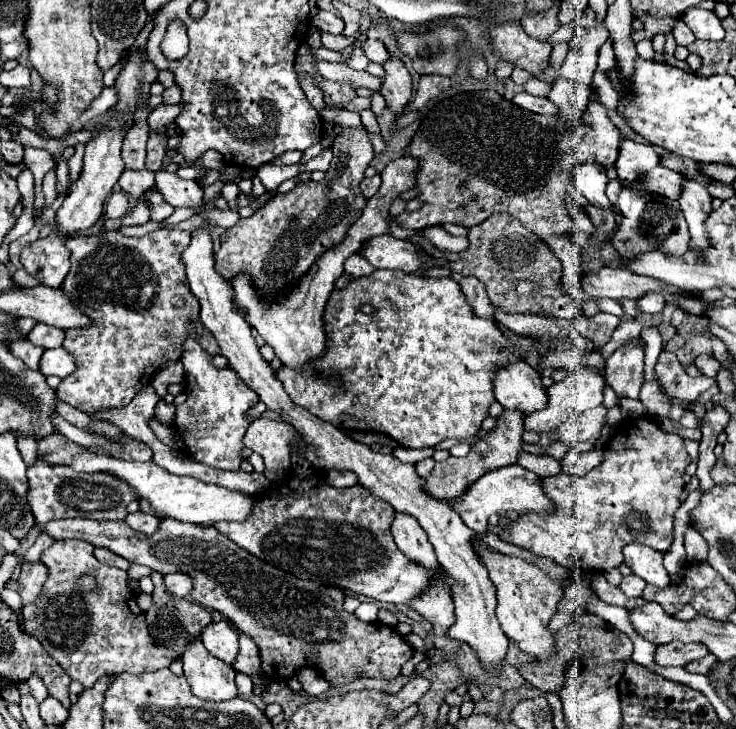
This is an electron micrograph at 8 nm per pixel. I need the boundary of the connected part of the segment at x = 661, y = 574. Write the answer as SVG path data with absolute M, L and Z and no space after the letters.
M632 542L624 546L624 564L640 578L644 578L648 584L666 588L670 580L664 564L662 564L662 554L652 550L650 546Z

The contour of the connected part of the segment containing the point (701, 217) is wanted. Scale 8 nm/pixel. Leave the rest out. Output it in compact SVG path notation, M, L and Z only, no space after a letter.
M686 180L684 192L680 194L678 202L688 222L688 228L690 228L690 248L694 252L702 252L708 240L708 234L704 232L704 222L708 220L712 212L712 196L698 182Z

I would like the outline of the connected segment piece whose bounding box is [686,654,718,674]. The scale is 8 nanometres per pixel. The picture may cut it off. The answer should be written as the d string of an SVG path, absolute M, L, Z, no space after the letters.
M708 654L708 656L706 656L706 658L702 658L702 660L694 660L694 662L686 664L686 670L696 672L696 674L706 674L706 672L716 664L716 662L718 662L718 660L716 660L716 656Z

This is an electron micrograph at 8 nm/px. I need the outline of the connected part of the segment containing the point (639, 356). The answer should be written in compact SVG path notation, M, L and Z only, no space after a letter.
M630 340L606 360L604 378L620 398L638 398L644 378L644 348L638 340Z

